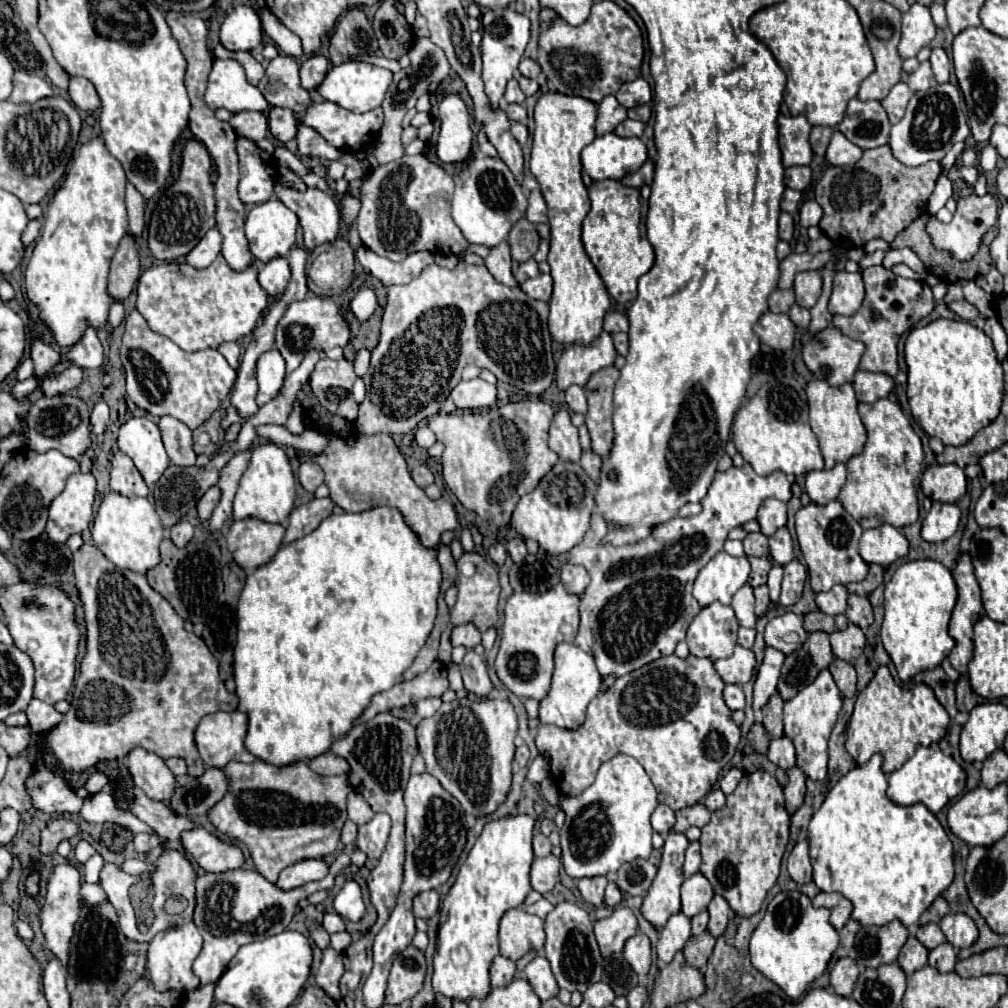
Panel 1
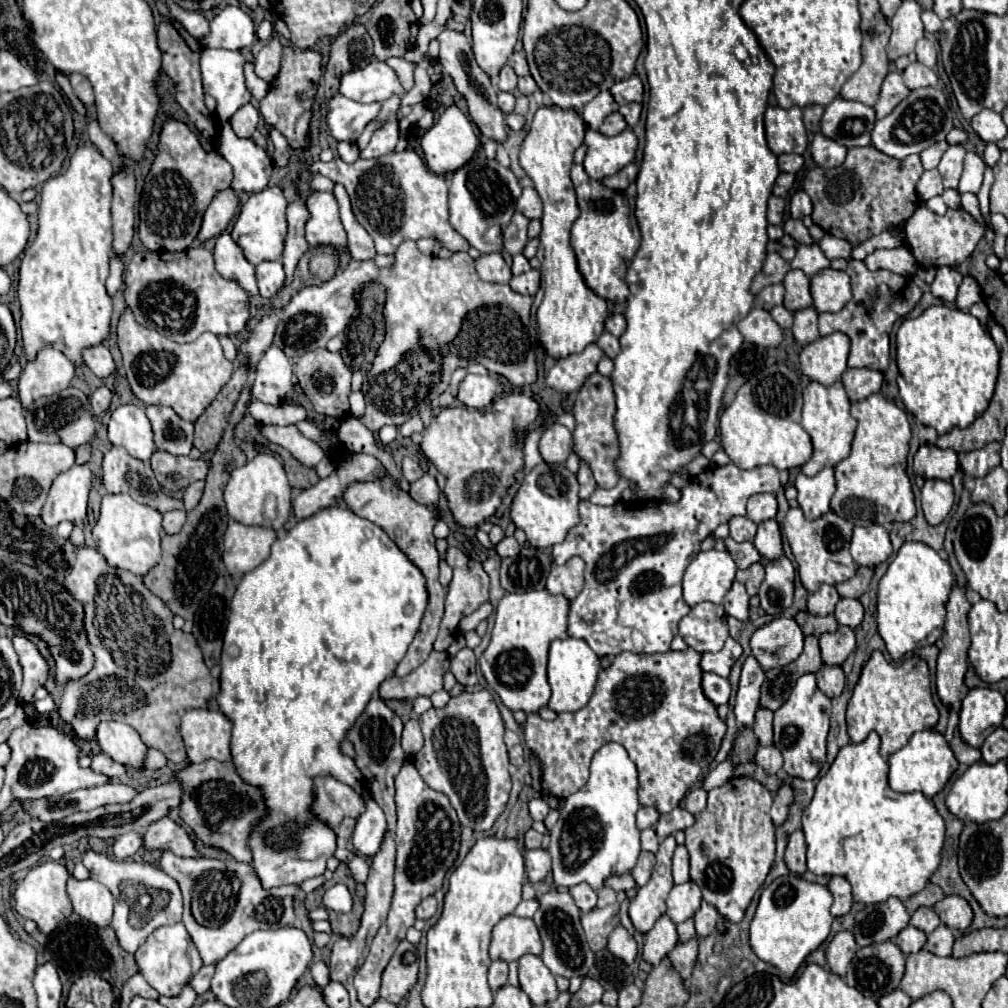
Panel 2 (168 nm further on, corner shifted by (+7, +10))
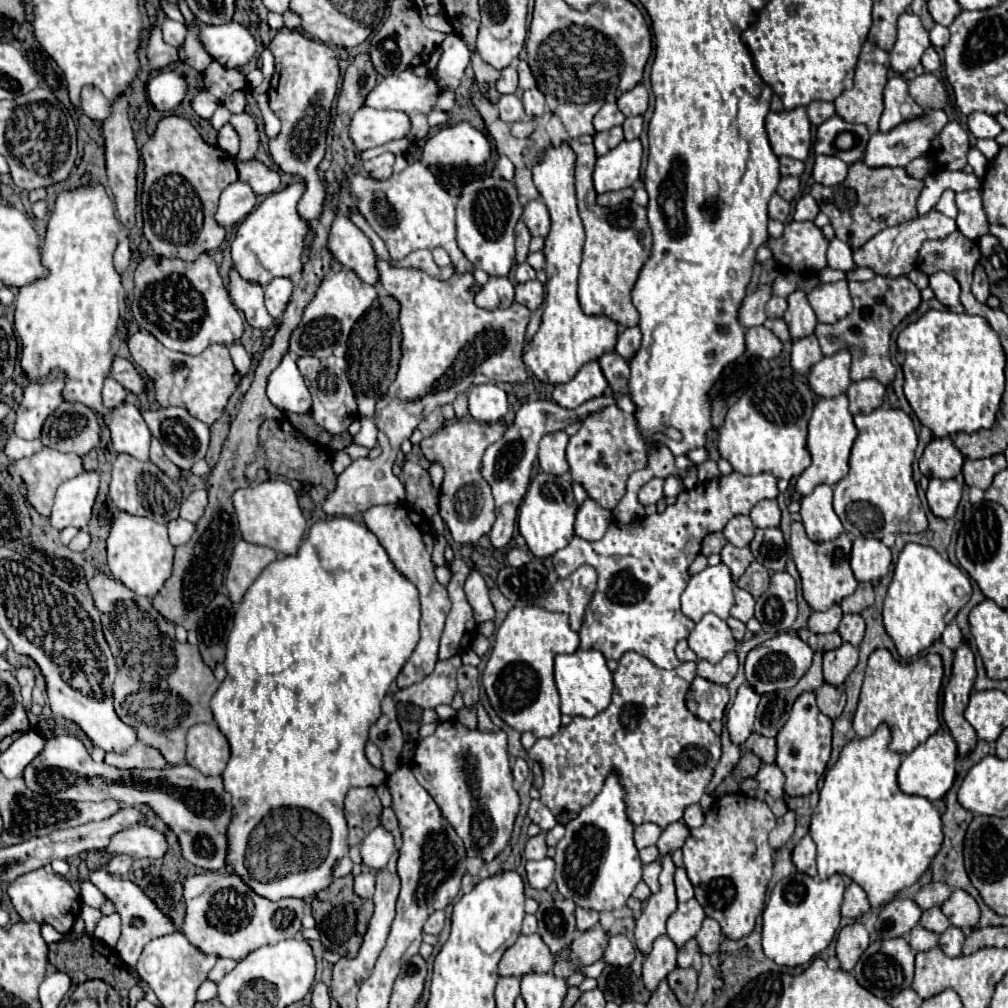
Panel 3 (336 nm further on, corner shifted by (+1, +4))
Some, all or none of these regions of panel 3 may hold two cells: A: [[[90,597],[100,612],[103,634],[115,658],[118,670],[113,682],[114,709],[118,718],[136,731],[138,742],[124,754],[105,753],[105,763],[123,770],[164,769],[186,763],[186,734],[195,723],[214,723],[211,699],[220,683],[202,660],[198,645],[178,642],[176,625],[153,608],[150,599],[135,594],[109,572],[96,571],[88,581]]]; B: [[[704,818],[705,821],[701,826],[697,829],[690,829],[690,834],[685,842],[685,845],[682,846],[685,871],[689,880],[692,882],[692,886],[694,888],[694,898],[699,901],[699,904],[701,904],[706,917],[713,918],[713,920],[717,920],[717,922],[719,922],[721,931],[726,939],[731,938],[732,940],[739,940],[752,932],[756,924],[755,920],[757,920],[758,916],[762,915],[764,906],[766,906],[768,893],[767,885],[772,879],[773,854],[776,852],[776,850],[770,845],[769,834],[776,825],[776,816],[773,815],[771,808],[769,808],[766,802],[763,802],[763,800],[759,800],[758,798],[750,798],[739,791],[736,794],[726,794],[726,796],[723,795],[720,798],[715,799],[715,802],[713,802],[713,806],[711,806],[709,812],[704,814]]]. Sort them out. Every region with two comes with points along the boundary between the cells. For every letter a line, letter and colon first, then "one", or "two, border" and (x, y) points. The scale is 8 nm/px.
A: two, border (138, 741), (140, 740), (154, 747), (168, 765)
B: one

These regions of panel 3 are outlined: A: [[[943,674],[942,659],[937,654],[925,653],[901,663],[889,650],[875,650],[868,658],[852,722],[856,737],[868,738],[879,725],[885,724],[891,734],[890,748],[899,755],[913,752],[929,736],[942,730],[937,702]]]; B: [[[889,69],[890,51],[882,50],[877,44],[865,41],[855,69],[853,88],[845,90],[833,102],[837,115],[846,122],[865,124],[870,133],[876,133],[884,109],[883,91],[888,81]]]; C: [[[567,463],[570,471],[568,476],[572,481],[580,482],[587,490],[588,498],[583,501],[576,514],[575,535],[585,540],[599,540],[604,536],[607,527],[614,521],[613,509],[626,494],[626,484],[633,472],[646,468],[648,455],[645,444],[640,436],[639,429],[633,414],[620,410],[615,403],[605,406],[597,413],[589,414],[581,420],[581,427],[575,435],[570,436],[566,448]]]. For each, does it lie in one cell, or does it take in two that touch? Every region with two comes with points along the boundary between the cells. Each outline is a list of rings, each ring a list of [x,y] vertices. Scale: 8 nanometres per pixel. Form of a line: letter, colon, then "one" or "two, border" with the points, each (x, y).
A: one
B: one
C: two, border (588, 497), (592, 497), (600, 505), (611, 511)

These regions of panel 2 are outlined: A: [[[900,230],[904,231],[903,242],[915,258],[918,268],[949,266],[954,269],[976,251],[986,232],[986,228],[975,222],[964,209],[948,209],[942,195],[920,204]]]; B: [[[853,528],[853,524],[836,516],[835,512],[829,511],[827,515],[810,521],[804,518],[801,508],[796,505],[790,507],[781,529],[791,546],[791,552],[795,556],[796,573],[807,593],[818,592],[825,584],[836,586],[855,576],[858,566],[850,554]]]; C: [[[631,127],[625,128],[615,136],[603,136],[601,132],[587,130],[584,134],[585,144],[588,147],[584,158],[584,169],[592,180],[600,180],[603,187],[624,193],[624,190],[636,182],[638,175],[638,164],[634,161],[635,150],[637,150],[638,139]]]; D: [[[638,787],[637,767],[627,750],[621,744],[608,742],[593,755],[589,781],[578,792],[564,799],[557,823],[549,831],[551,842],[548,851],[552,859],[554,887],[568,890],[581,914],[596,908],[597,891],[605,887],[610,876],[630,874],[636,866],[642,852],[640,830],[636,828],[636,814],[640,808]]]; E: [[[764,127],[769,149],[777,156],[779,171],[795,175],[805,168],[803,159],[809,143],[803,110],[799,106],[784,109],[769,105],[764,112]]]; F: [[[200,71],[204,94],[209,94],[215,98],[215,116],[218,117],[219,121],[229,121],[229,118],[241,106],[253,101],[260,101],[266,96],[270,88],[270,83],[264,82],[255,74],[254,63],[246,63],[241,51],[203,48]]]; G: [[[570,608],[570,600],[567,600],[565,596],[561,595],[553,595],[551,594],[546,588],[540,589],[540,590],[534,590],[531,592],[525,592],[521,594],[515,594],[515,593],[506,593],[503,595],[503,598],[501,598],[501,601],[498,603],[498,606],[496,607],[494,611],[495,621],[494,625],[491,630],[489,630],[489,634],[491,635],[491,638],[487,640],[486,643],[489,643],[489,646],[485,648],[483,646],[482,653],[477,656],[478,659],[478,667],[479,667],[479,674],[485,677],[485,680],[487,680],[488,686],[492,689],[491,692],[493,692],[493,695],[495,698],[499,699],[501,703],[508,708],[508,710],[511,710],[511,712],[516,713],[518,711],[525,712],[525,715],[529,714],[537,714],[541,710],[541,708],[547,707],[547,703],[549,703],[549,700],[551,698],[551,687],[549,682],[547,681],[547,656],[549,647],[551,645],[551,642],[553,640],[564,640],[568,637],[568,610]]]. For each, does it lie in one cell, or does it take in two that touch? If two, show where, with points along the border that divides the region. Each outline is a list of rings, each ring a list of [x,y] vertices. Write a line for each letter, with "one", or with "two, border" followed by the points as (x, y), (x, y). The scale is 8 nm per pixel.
A: two, border (922, 204), (930, 211), (938, 214), (943, 213), (947, 208)
B: one
C: two, border (634, 161), (617, 171), (601, 180)
D: two, border (567, 889), (577, 883), (584, 882), (596, 892)
E: two, border (777, 156), (785, 152), (799, 153), (804, 156)
F: two, border (246, 63), (243, 66), (244, 83), (253, 100)
G: one

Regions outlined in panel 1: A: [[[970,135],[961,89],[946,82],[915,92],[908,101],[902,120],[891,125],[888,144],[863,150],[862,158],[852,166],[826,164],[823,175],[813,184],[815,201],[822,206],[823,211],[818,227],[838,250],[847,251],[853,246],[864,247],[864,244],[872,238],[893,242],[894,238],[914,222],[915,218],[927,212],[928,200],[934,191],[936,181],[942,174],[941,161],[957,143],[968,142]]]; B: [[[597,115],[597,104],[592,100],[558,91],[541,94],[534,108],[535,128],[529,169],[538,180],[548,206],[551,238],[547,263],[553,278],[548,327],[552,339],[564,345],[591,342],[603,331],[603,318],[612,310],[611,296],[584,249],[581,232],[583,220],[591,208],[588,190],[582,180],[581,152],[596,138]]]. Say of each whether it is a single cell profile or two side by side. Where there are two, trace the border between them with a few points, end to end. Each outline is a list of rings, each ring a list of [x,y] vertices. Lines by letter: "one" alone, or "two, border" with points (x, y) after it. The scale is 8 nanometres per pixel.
A: two, border (888, 143), (891, 152), (903, 164), (914, 166), (930, 160), (940, 161)
B: one

